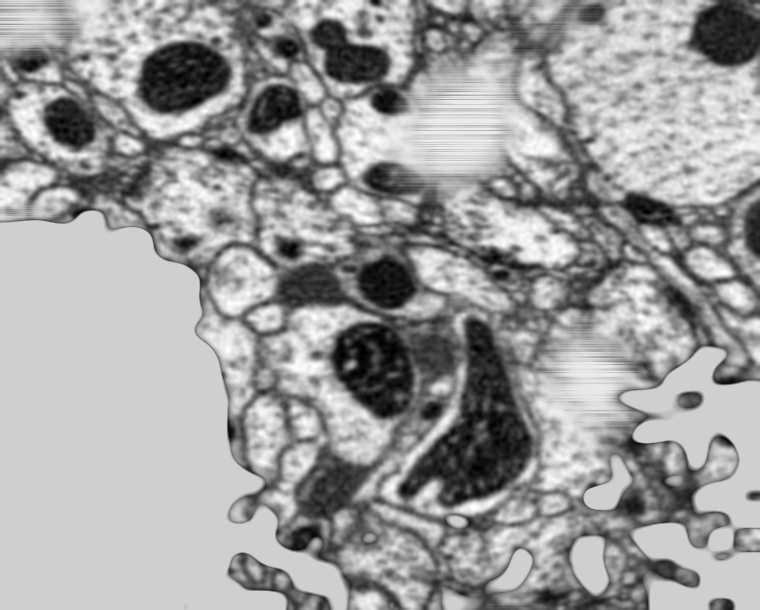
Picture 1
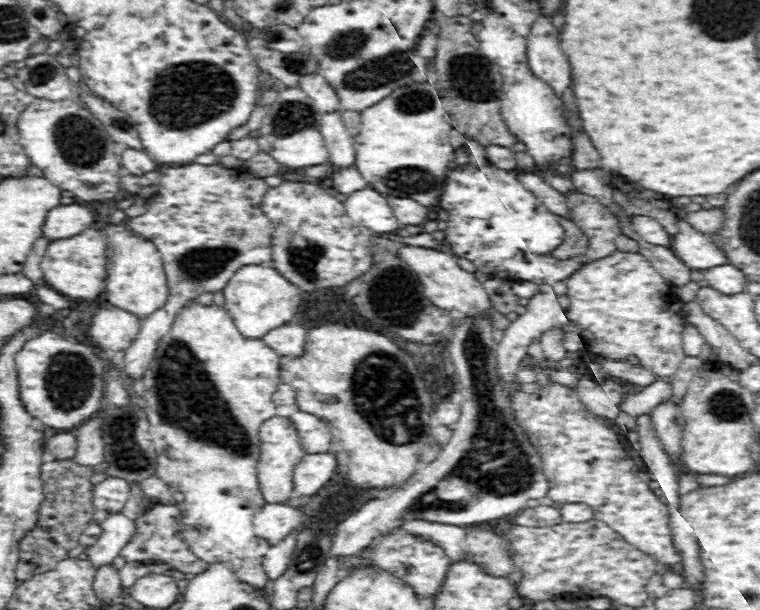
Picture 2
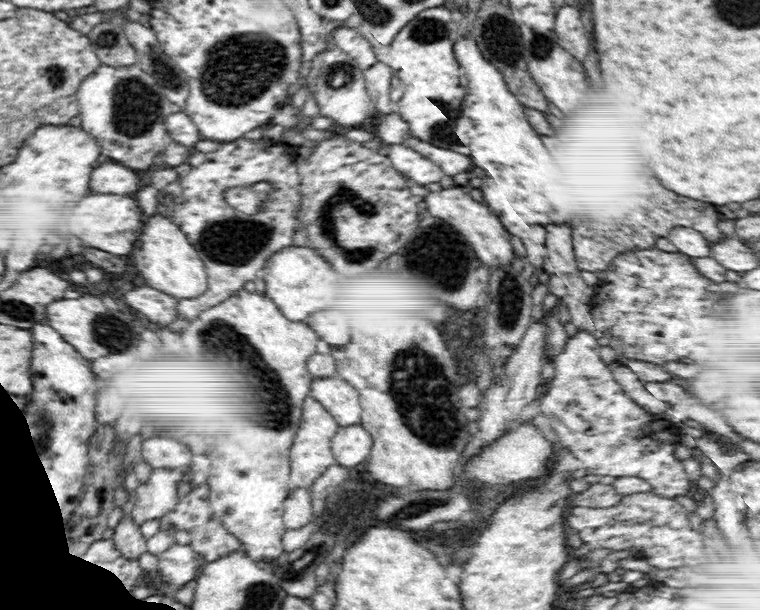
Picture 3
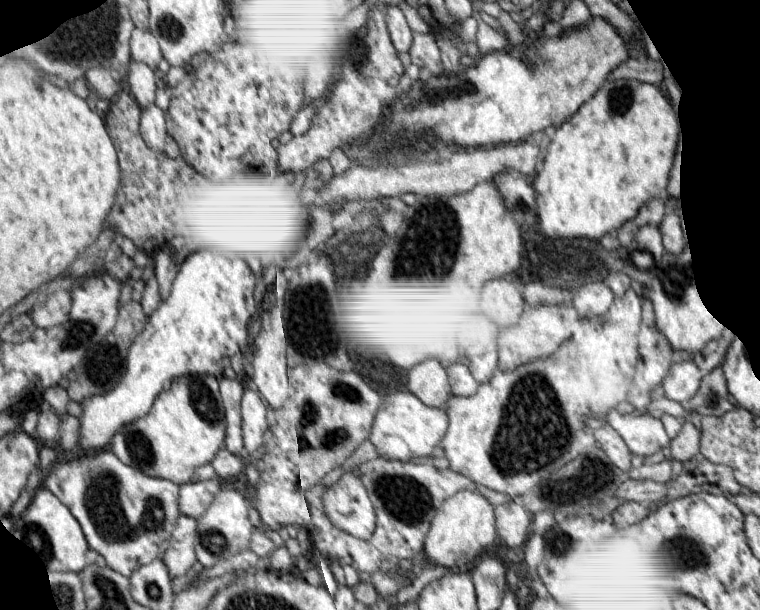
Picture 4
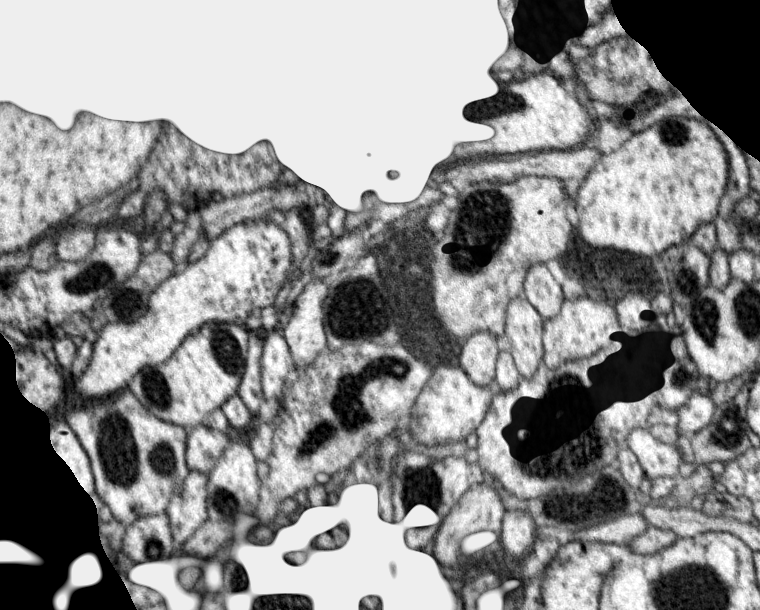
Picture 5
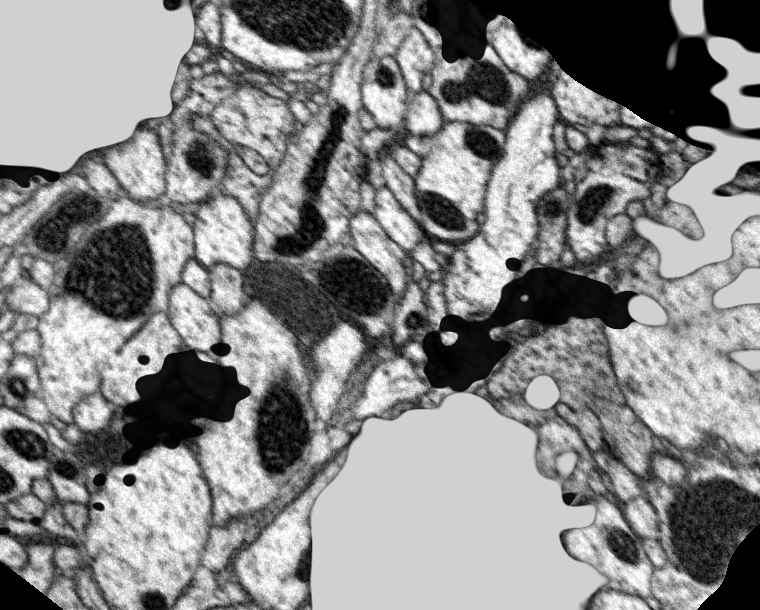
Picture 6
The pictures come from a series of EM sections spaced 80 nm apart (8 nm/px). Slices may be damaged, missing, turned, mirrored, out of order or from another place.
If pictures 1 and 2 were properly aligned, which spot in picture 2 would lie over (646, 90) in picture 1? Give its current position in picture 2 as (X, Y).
(642, 69)

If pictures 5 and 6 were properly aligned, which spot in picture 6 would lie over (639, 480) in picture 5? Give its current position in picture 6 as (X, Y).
(27, 268)

